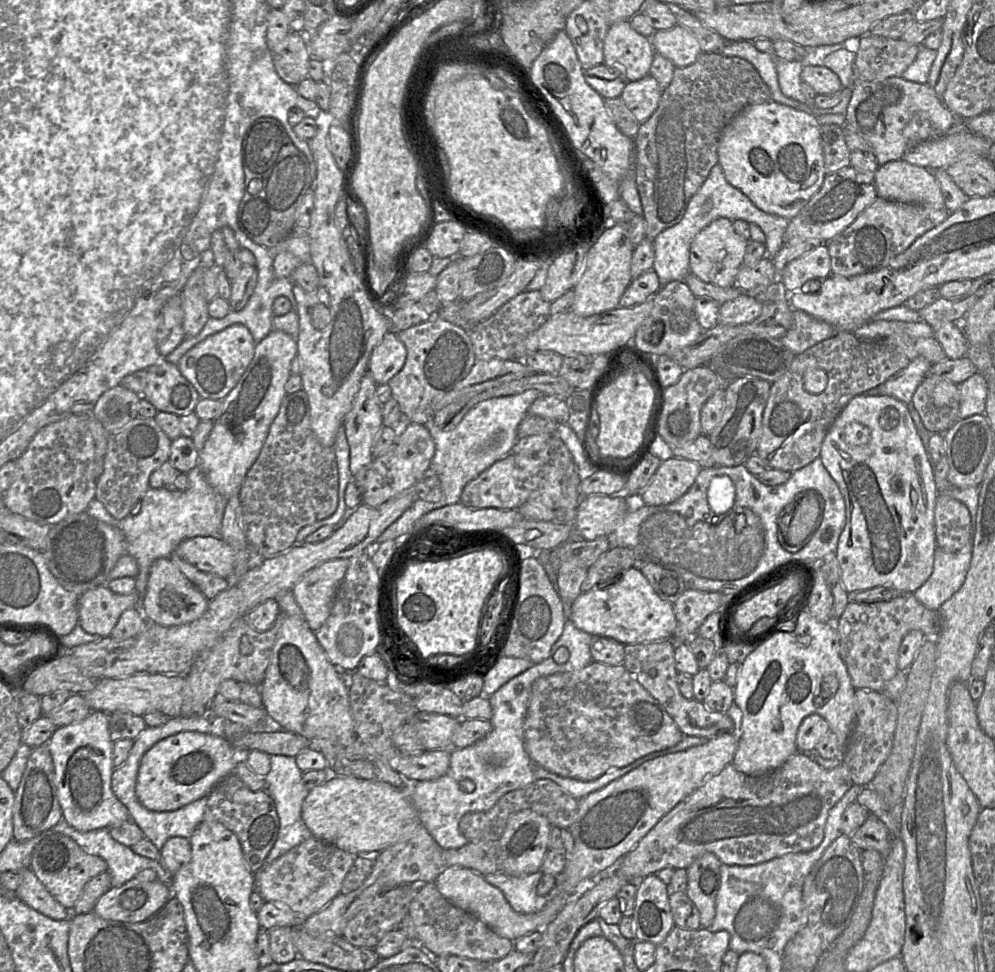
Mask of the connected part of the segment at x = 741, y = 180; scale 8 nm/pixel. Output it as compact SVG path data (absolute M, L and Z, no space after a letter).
M773 100L750 105L723 129L718 143L718 164L726 180L744 193L757 208L791 220L820 189L827 175L820 126L817 117L808 110L797 110Z

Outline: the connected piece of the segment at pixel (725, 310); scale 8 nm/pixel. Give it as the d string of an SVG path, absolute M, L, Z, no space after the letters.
M742 292L738 297L719 305L718 322L721 324L746 324L755 320L762 310L759 297Z

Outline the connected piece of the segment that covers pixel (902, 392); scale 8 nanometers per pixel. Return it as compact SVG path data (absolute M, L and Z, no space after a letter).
M924 357L914 359L907 367L879 385L878 395L889 395L909 405L931 367L932 364Z

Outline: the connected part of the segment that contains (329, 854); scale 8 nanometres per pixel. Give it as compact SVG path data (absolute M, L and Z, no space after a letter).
M312 836L266 867L259 868L254 873L255 890L265 901L309 917L322 910L340 894L344 877L355 858L356 855Z

